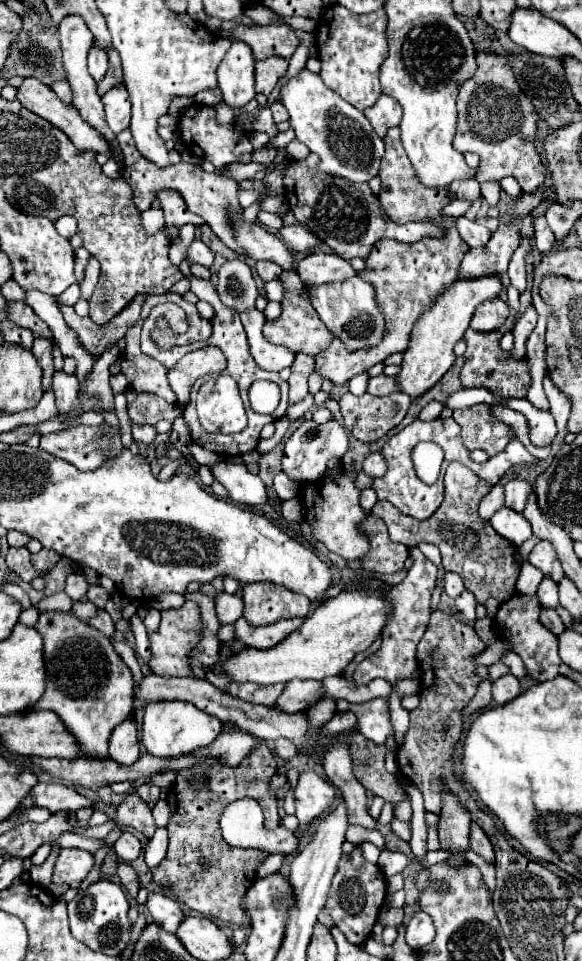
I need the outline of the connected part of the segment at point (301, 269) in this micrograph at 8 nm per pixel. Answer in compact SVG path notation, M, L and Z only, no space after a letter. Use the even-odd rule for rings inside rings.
M313 252L299 262L297 274L305 284L325 284L325 282L343 282L347 278L353 278L357 272L347 260L343 260L337 254Z

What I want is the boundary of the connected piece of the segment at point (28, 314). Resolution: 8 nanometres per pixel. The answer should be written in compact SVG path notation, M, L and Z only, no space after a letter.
M9 302L9 320L21 328L29 328L33 336L41 334L41 338L53 338L49 326L45 326L45 322L41 322L41 318L25 302Z

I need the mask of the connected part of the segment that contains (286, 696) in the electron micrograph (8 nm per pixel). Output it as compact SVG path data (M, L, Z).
M293 680L279 696L277 706L285 712L303 712L323 698L323 684L319 680Z

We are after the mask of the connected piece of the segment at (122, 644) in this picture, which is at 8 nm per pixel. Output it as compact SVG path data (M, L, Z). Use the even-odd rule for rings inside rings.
M113 638L113 642L111 642L111 644L113 644L115 652L125 660L125 664L131 668L135 682L139 682L139 680L143 678L143 674L141 674L139 662L137 662L137 658L135 658L135 650L131 648L131 644L129 644L129 642L125 642L125 640L115 640L115 638Z

